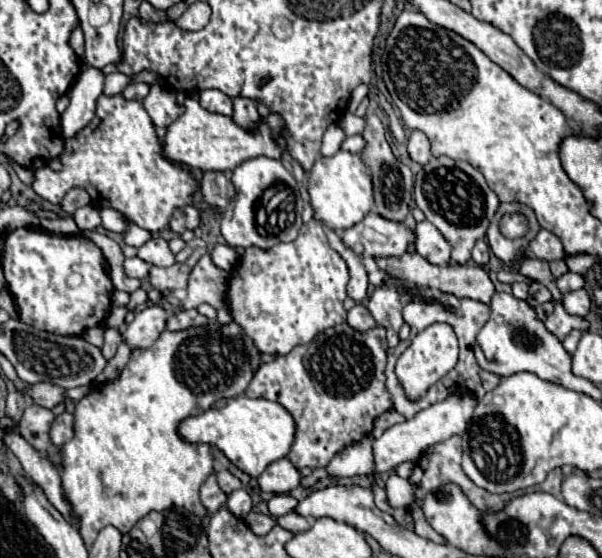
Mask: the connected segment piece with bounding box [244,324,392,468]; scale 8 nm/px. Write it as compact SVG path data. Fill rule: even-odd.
M338 324L312 342L312 346L318 344L322 344L320 380L314 380L304 368L302 360L308 346L296 346L290 354L260 364L244 392L248 398L274 400L292 414L296 434L288 460L296 468L326 468L338 450L370 434L376 416L392 410L392 402L384 386L388 350L384 328L376 326L372 330L358 332L348 324Z

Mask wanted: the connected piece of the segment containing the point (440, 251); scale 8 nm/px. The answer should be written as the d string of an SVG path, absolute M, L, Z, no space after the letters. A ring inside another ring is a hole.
M428 220L416 226L416 252L430 264L446 266L450 262L450 244Z

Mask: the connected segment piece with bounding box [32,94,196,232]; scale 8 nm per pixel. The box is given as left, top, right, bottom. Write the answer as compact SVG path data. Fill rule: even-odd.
M102 94L98 98L92 122L64 140L60 162L60 172L50 170L48 166L34 170L32 188L40 198L60 204L68 190L84 188L94 204L106 204L118 210L128 222L134 222L148 232L168 228L172 212L192 204L192 194L196 190L192 176L160 154L160 140L142 104L124 100L120 94L112 98Z

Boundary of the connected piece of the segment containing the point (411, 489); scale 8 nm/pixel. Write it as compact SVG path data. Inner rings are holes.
M392 474L386 482L388 502L392 508L410 508L412 502L416 502L416 486L408 482L406 478L400 478L398 474Z

